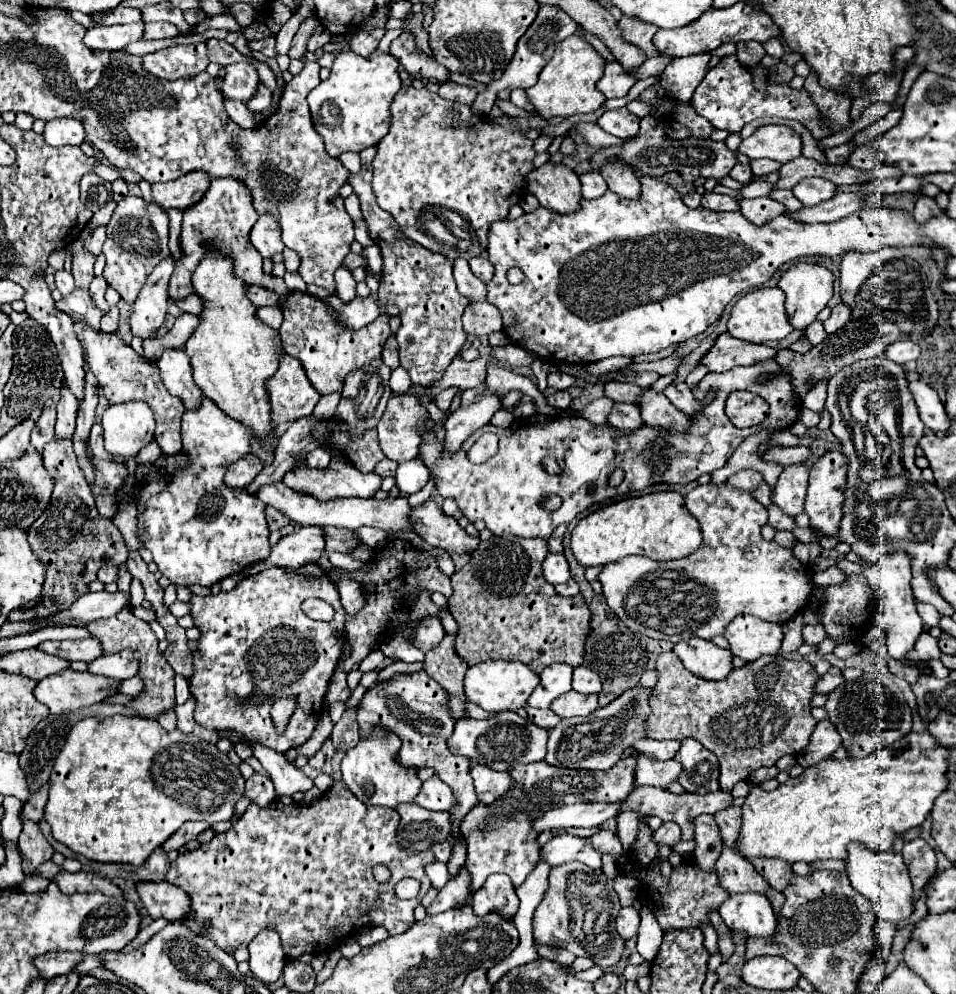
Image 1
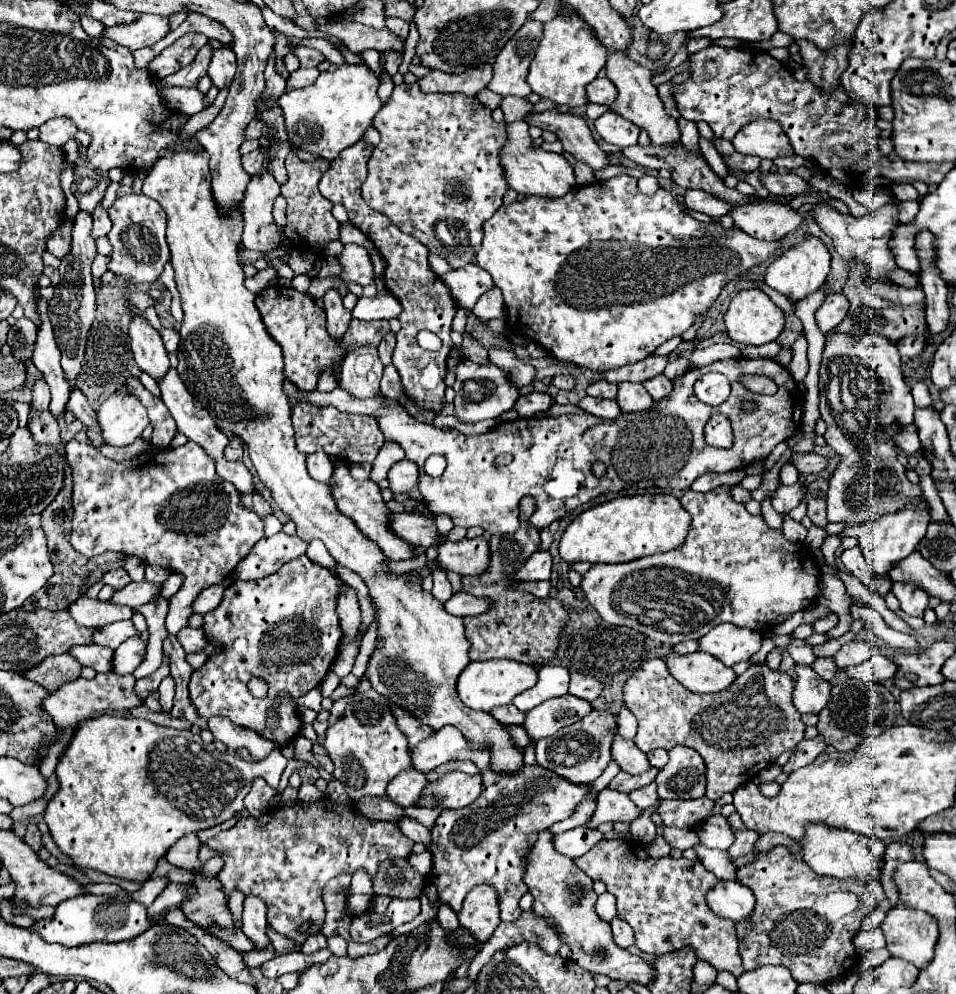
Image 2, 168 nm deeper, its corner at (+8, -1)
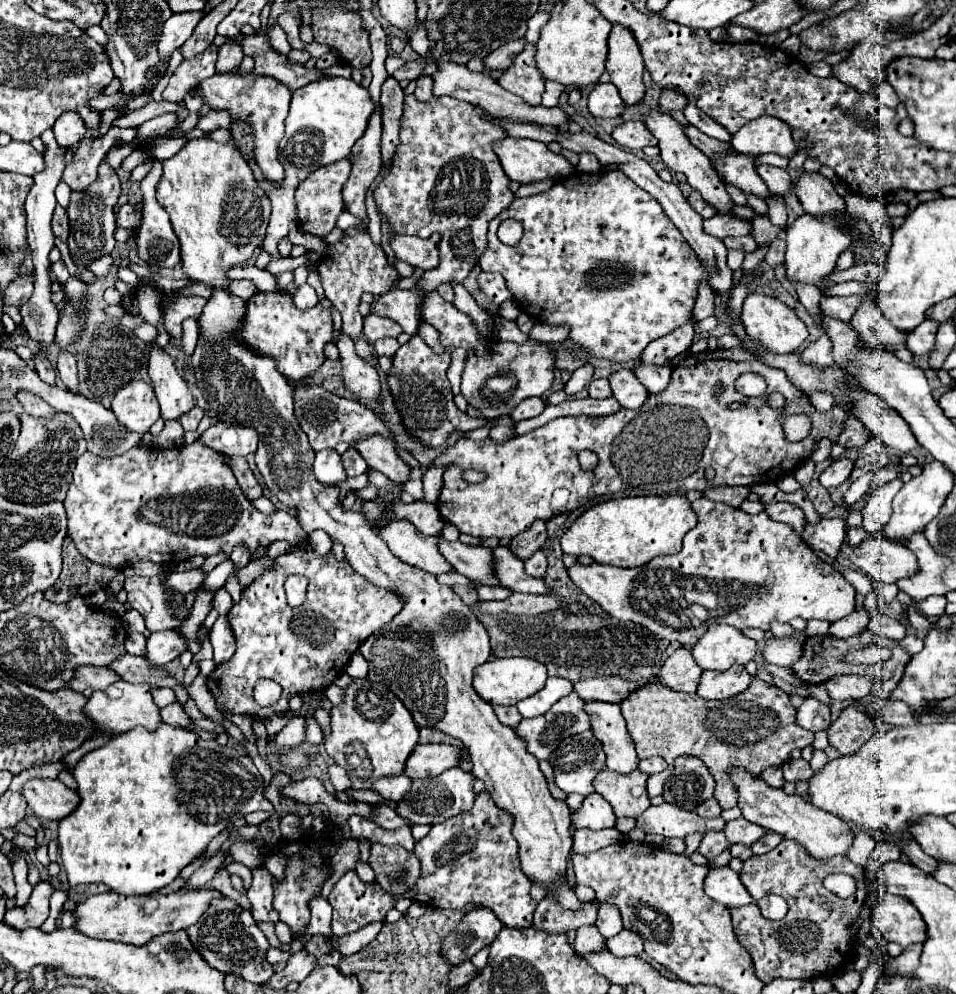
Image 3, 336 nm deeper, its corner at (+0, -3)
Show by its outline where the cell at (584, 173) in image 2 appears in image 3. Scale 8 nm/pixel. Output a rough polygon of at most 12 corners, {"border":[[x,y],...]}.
{"border":[[584,152],[576,168],[598,172],[602,166],[594,154]]}

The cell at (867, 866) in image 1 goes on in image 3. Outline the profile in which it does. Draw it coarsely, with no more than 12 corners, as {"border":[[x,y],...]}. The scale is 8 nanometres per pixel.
{"border":[[732,766],[742,816],[816,860],[848,852],[844,820]]}

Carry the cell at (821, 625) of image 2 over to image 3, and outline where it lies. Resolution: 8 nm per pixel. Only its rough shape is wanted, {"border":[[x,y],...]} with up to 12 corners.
{"border":[[808,620],[806,636],[828,634],[830,622]]}

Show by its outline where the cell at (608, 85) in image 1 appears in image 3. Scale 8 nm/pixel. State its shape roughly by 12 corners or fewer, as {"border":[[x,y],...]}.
{"border":[[612,82],[596,84],[588,110],[596,118],[616,118],[624,100]]}

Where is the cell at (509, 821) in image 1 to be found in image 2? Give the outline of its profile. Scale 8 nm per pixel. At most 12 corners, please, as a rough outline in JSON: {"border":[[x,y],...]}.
{"border":[[538,764],[484,770],[432,828],[430,880],[460,912],[476,884],[522,914],[524,852],[592,786]]}

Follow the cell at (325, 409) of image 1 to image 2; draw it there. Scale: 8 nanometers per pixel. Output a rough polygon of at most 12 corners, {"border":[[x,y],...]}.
{"border":[[330,370],[320,376],[318,390],[332,392],[336,384],[334,372]]}

